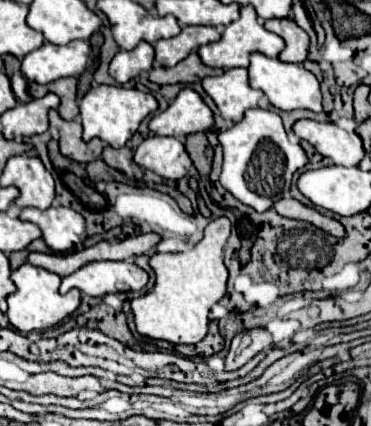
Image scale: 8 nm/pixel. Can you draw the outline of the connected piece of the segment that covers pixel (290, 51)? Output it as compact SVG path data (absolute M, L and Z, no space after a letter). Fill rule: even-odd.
M291 18L267 20L265 28L269 32L279 34L285 40L285 50L279 54L281 62L291 62L291 64L303 64L305 62L307 48L309 48L309 36Z

